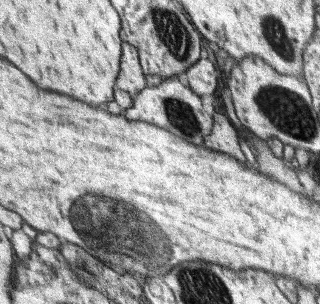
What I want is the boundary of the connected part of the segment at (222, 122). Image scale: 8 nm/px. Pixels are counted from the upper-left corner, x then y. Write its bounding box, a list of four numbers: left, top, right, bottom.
[206,112,246,163]

